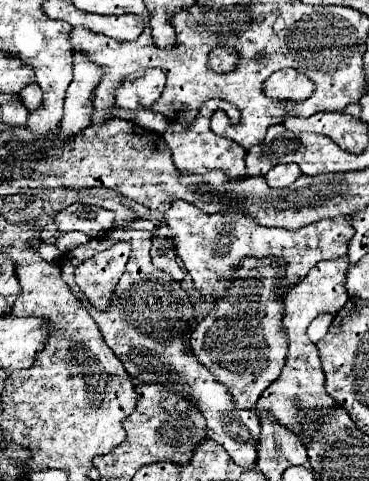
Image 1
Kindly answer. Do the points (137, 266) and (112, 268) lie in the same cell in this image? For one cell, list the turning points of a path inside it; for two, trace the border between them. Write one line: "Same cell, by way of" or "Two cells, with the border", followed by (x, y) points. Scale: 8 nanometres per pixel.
Two cells, with the border (90, 305), (96, 306), (99, 310), (110, 306), (110, 299), (113, 297), (114, 289), (119, 283), (123, 272), (125, 272), (131, 253), (129, 242)

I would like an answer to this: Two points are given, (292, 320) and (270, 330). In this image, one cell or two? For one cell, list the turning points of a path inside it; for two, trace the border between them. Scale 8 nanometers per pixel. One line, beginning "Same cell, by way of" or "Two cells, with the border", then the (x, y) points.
Two cells, with the border (254, 408), (263, 392), (281, 374), (288, 352), (287, 341), (284, 332), (281, 330), (284, 310), (282, 299), (284, 293)

